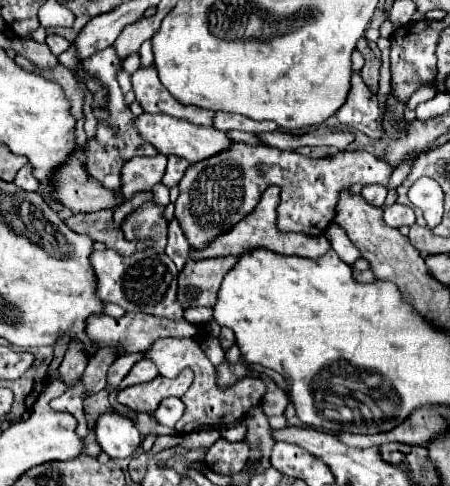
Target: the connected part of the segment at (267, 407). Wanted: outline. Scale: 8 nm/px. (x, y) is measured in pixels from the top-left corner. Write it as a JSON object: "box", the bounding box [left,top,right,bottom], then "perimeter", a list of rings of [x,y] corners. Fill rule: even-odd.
{"box":[263,377,289,417],"perimeter":[[[265,377],[265,383],[267,383],[269,393],[263,397],[263,413],[265,413],[267,417],[271,417],[271,415],[283,415],[287,403],[289,403],[287,395],[285,395],[283,389],[279,389],[271,379]]]}

